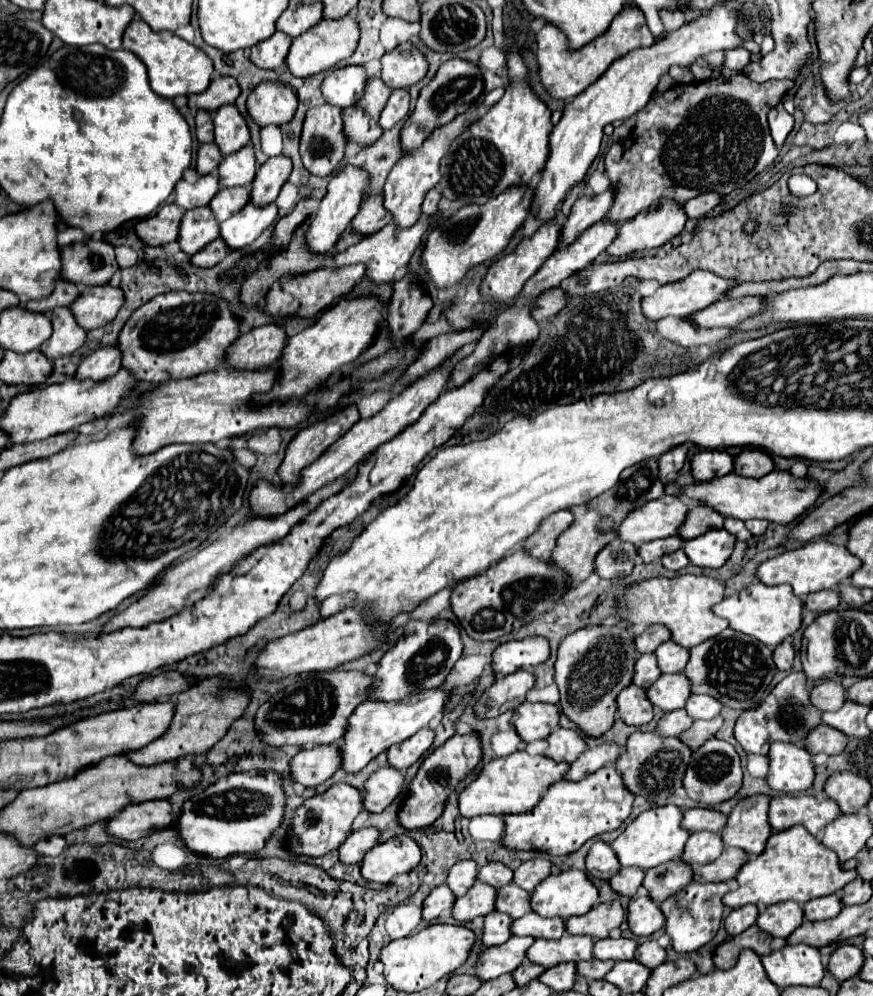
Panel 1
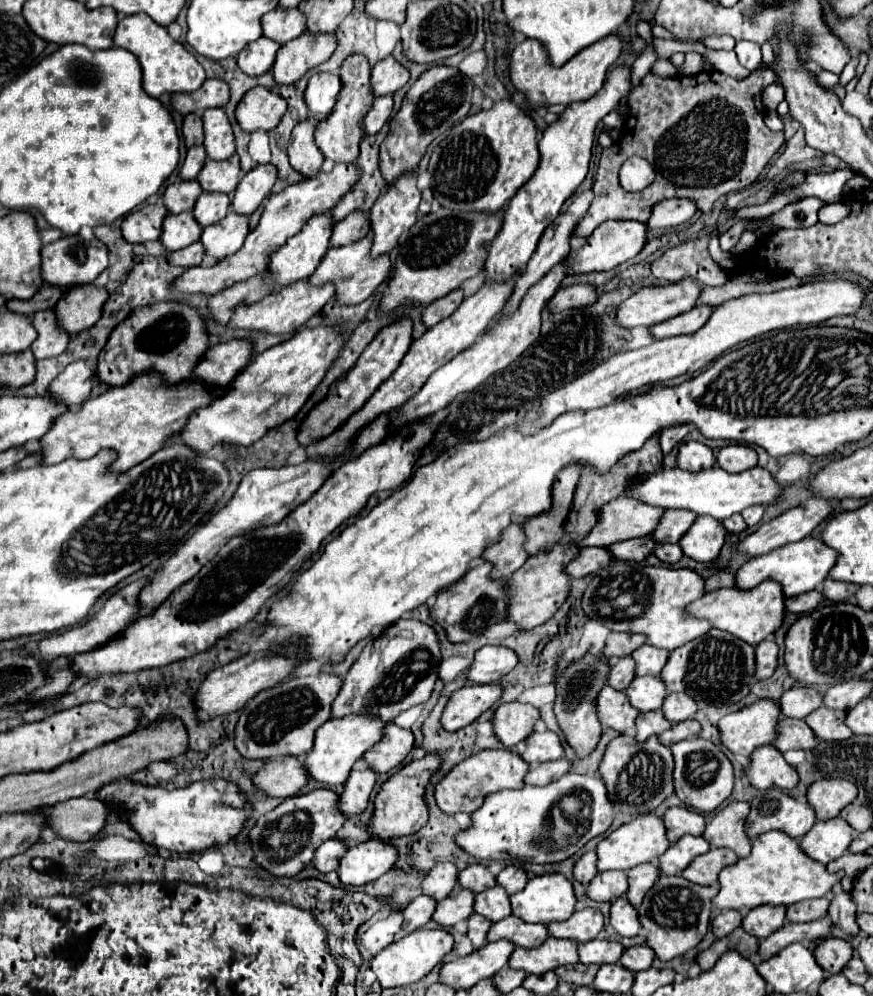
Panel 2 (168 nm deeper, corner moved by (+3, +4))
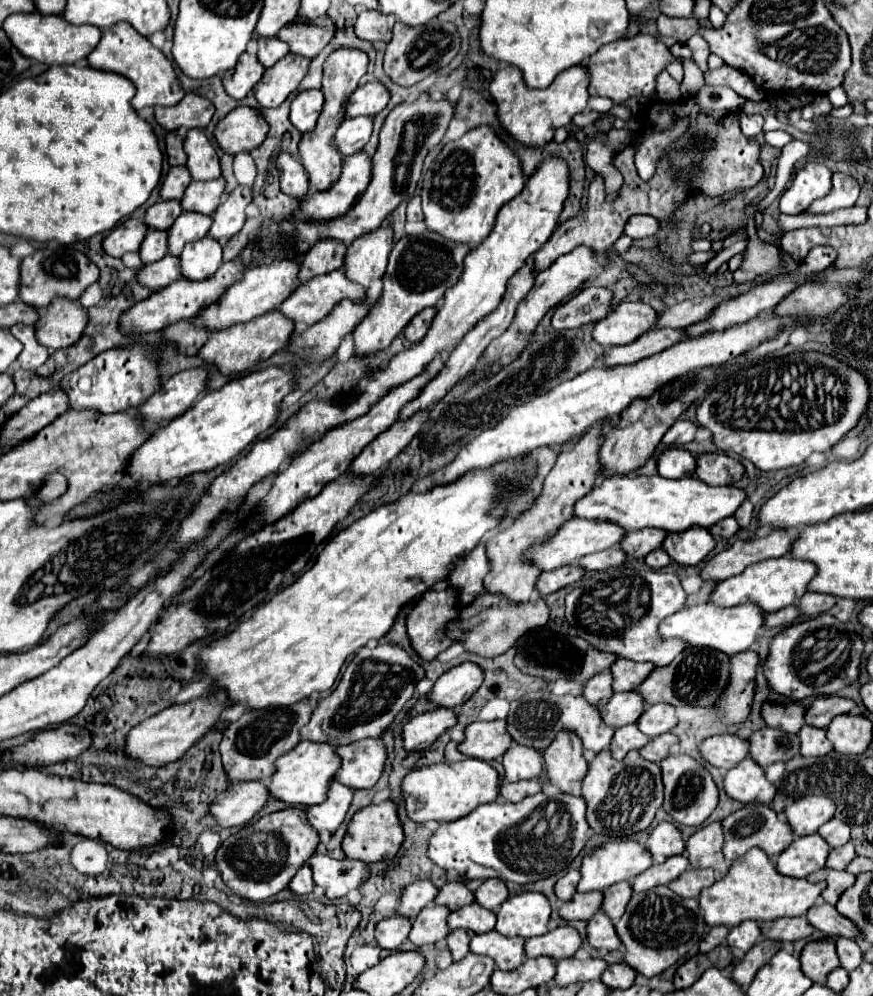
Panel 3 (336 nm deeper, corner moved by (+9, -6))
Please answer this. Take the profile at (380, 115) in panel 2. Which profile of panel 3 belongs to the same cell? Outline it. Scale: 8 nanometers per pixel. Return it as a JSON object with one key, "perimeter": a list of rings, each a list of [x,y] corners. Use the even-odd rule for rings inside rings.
{"perimeter":[[[355,117],[349,121],[343,121],[333,137],[333,147],[341,155],[353,155],[365,147],[365,143],[371,137],[373,129],[373,119],[371,117]]]}

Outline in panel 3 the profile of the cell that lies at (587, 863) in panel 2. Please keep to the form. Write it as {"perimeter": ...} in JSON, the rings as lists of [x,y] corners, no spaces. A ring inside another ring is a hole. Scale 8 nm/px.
{"perimeter":[[[569,871],[569,873],[565,873],[565,875],[555,883],[555,895],[557,895],[557,899],[569,901],[569,897],[573,897],[573,893],[575,893],[575,885],[577,885],[579,879],[581,879],[579,871]]]}

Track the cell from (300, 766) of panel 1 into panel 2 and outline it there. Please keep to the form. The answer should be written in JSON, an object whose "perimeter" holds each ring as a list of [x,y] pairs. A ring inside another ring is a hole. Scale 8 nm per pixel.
{"perimeter":[[[279,755],[267,759],[253,781],[271,797],[293,797],[307,785],[309,775],[299,757]]]}

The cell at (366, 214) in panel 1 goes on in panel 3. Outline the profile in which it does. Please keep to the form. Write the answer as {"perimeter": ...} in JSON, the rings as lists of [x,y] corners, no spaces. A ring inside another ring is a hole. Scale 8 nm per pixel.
{"perimeter":[[[321,241],[305,253],[301,259],[301,269],[299,269],[299,283],[307,283],[309,279],[317,275],[331,273],[335,269],[341,269],[343,257],[345,257],[345,245],[337,245],[337,241]]]}

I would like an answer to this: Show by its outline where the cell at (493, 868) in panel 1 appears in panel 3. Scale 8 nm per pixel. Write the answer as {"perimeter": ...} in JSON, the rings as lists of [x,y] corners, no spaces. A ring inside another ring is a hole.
{"perimeter":[[[445,883],[439,889],[435,903],[449,907],[449,911],[457,911],[463,905],[473,903],[473,891],[469,891],[463,883]]]}

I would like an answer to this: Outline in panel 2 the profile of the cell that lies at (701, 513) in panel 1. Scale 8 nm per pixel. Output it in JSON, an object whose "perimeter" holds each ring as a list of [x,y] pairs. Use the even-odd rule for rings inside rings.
{"perimeter":[[[667,509],[659,521],[657,531],[653,531],[653,539],[657,539],[657,543],[679,543],[683,531],[689,531],[695,519],[697,515],[691,511]]]}

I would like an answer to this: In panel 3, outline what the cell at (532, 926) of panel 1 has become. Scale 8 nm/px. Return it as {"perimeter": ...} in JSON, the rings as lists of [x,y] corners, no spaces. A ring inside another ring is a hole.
{"perimeter":[[[497,931],[475,935],[471,939],[471,953],[487,955],[495,961],[495,967],[501,971],[517,969],[525,961],[525,939],[523,937],[501,937]]]}

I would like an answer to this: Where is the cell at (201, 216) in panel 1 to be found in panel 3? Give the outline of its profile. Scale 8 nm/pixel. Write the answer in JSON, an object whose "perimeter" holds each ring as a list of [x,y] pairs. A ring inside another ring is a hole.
{"perimeter":[[[149,229],[141,247],[139,247],[139,257],[143,263],[153,263],[167,255],[165,249],[167,249],[167,231]]]}

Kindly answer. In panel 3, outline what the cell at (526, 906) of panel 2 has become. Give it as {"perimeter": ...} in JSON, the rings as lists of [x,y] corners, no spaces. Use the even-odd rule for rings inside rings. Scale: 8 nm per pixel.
{"perimeter":[[[519,893],[505,899],[497,909],[495,931],[505,937],[539,937],[547,933],[551,905],[541,893]]]}

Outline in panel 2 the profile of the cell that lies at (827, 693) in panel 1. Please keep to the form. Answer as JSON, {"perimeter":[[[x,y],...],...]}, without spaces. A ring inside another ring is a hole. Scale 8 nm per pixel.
{"perimeter":[[[795,685],[793,689],[789,689],[781,695],[779,703],[781,703],[781,713],[785,717],[805,719],[811,711],[823,707],[823,693],[815,691],[813,687]]]}

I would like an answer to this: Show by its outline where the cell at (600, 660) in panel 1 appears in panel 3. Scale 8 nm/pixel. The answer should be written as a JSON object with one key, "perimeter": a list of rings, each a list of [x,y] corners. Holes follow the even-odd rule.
{"perimeter":[[[559,733],[543,753],[547,781],[563,793],[571,793],[571,783],[581,781],[587,773],[587,761],[583,759],[583,745],[573,733]]]}

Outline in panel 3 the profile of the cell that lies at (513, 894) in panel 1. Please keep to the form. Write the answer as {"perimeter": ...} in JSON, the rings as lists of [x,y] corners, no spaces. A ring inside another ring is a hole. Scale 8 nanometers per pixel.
{"perimeter":[[[471,903],[471,905],[465,905],[465,907],[449,913],[447,925],[451,931],[463,927],[463,929],[469,929],[473,933],[487,933],[495,925],[495,913],[483,909],[477,903]]]}

